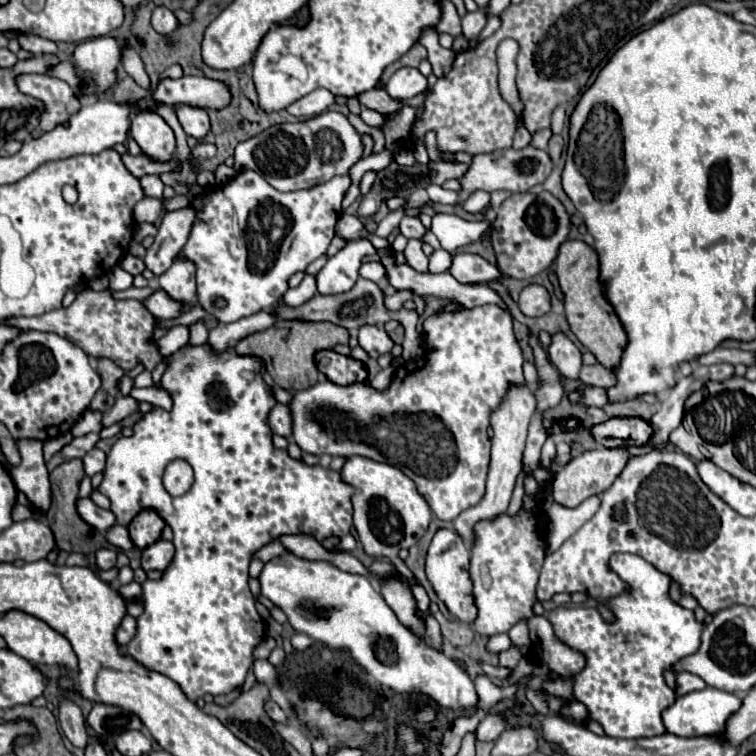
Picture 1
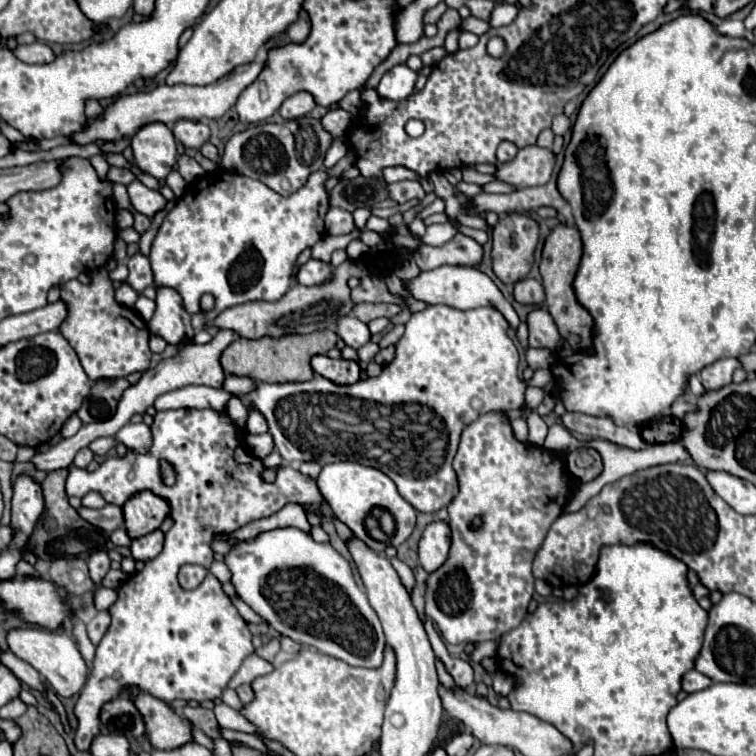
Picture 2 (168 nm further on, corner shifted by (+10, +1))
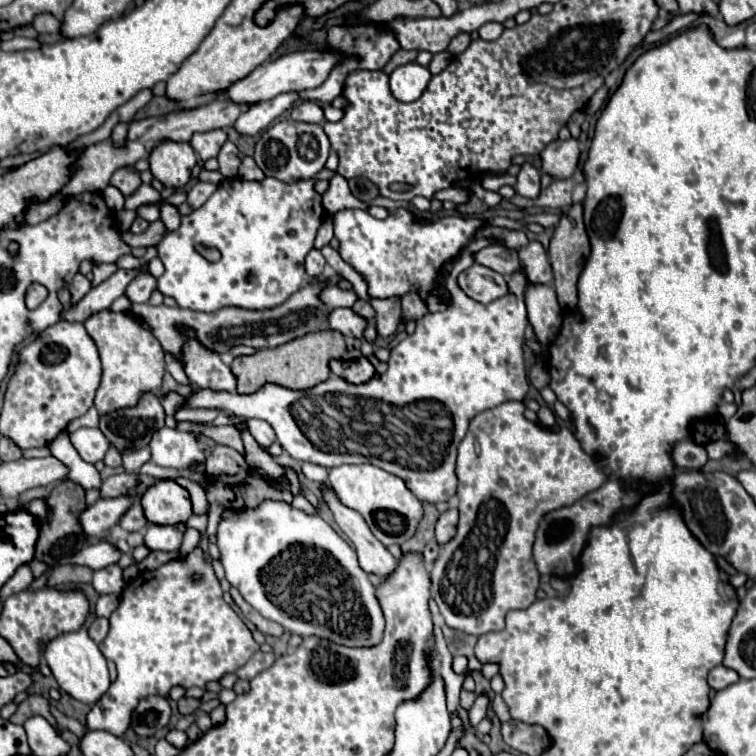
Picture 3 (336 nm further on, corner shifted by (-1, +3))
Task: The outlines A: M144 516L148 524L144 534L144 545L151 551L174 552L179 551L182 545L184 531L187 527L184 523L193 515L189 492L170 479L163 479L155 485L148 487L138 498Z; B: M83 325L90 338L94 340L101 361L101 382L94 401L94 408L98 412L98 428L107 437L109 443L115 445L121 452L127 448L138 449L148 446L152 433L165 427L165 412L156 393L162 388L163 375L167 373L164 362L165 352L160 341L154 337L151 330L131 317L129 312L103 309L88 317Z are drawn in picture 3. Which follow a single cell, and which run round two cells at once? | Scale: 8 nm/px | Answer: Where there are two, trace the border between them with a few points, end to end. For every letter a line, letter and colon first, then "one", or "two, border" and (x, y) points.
A: two, border (183, 523), (165, 524), (148, 524)
B: two, border (155, 393), (153, 391), (145, 391), (135, 404), (115, 408), (108, 413), (98, 415)

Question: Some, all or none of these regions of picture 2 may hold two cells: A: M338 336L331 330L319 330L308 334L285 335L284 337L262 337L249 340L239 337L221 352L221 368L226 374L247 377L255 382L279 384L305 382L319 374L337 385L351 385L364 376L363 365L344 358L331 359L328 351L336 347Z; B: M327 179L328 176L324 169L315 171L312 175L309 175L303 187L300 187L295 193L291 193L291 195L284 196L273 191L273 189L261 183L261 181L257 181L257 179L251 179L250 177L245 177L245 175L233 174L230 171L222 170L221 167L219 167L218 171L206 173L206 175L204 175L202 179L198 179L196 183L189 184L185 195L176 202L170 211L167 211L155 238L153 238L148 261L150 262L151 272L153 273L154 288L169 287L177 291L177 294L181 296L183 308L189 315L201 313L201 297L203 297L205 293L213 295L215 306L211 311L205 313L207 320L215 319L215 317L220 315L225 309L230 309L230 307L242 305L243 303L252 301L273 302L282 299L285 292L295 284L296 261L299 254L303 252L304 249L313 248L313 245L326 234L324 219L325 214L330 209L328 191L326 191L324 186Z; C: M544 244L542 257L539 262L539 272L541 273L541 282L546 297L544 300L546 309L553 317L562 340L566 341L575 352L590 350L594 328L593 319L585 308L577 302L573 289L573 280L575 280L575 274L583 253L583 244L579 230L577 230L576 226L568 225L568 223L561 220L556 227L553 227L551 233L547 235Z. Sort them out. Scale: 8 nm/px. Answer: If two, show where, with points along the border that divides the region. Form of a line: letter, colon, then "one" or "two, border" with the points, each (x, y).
A: two, border (326, 354), (315, 354), (310, 359), (310, 367), (316, 373)
B: one
C: one

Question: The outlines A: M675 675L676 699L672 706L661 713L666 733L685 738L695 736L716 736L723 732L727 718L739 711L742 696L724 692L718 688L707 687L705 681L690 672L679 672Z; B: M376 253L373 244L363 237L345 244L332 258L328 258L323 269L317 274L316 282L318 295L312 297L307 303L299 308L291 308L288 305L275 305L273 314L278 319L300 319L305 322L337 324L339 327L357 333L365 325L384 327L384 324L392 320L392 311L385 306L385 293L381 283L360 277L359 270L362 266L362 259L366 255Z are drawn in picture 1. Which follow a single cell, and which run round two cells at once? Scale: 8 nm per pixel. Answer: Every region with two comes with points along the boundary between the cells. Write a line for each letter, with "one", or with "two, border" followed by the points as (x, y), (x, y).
A: two, border (706, 687), (694, 689), (676, 696)
B: two, border (360, 277), (346, 291), (328, 295), (318, 294)

